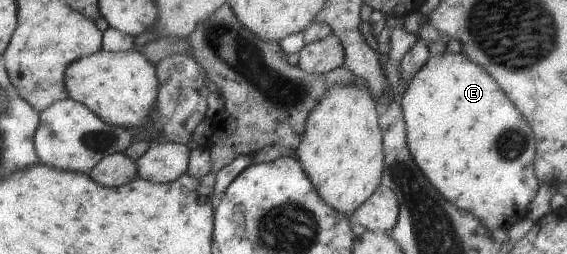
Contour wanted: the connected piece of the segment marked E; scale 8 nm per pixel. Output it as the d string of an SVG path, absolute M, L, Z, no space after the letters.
M447 52L436 55L430 54L420 70L409 80L404 92L397 95L397 99L401 105L405 122L405 139L410 156L422 171L425 179L437 190L440 196L452 203L455 208L470 212L490 232L498 228L508 230L512 224L526 218L528 203L535 197L540 183L533 171L535 140L526 119L517 111L510 99L501 91L498 83L484 70L484 67L473 63L461 52L455 54Z

